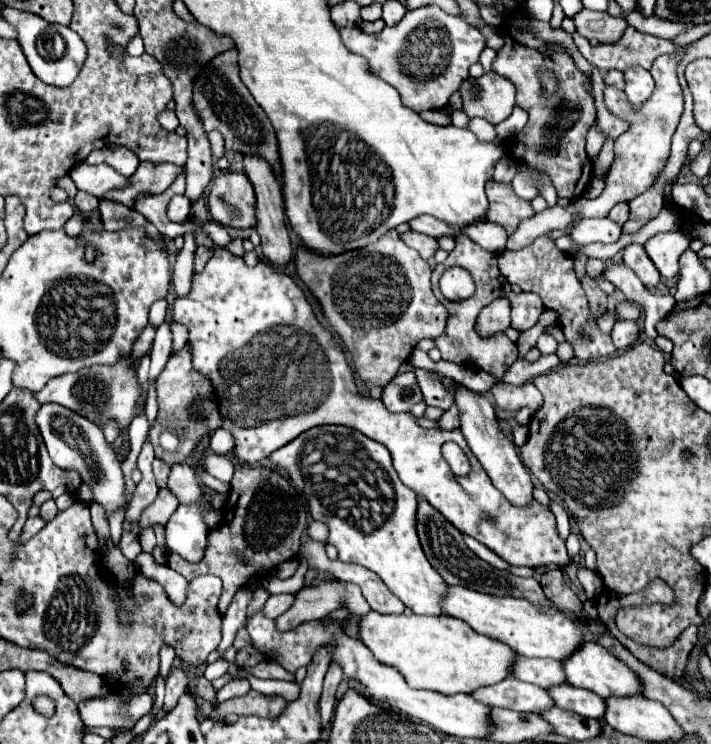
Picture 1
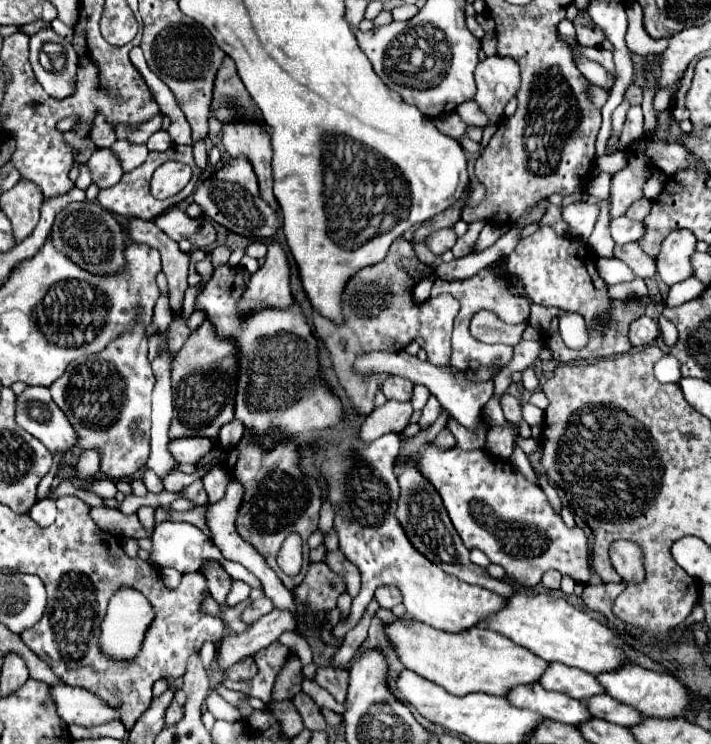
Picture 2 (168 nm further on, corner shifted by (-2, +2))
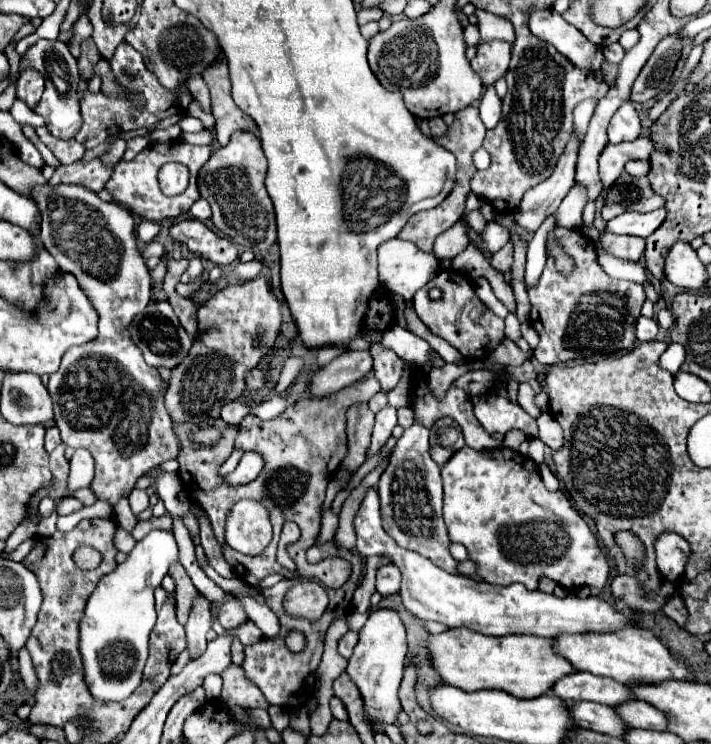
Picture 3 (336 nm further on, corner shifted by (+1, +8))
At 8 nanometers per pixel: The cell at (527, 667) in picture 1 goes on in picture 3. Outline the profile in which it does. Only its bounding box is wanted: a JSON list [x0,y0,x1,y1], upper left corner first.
[552,671,632,705]

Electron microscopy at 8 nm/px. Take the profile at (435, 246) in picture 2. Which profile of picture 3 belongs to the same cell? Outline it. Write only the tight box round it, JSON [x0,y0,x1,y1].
[434,221,470,259]

